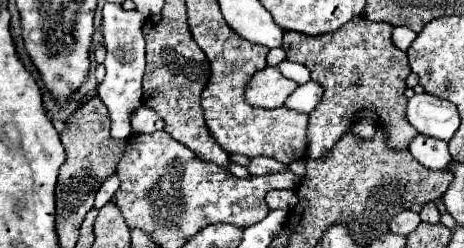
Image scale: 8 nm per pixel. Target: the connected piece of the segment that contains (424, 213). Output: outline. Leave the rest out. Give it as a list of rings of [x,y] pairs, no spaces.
[[[434,203],[424,205],[424,209],[420,211],[420,217],[422,217],[422,221],[426,221],[426,223],[440,223],[440,211],[436,209]]]

